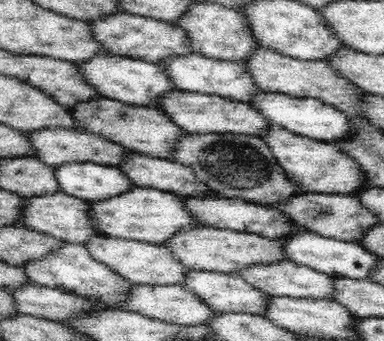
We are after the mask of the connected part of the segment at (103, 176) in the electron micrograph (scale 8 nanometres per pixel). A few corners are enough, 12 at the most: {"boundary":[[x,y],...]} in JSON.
{"boundary":[[54,166],[60,191],[89,202],[137,186],[117,167]]}

